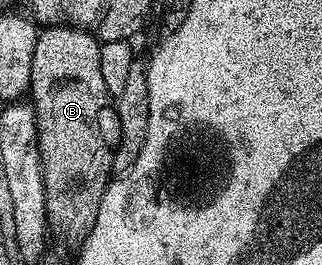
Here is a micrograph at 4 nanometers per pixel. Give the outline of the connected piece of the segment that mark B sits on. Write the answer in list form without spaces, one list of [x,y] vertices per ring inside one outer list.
[[[55,24],[41,29],[36,38],[36,54],[32,54],[32,82],[28,93],[29,103],[34,109],[36,126],[38,127],[38,153],[42,159],[42,173],[44,174],[44,194],[46,195],[46,226],[51,237],[54,236],[66,248],[81,249],[90,237],[92,226],[96,222],[96,214],[100,210],[102,196],[106,192],[106,186],[111,179],[114,148],[118,144],[118,122],[115,112],[115,101],[110,95],[108,86],[104,86],[104,77],[100,75],[100,44],[93,35],[90,36],[85,27],[71,26],[69,24]]]

